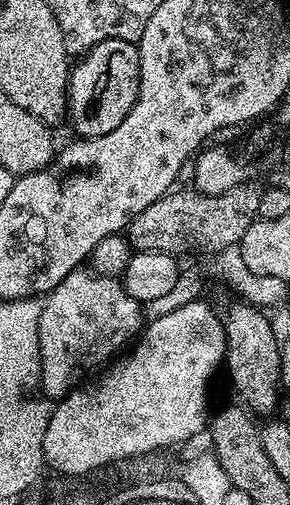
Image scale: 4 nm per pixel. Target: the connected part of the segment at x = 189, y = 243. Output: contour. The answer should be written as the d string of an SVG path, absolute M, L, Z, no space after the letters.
M246 186L225 190L225 194L213 194L212 196L204 196L198 190L179 191L172 190L167 195L157 198L157 202L153 202L153 206L141 210L141 214L137 214L137 218L133 218L127 225L125 235L135 252L180 254L179 252L188 248L191 252L203 251L209 252L208 254L216 254L225 250L226 247L239 245L241 238L245 238L245 230L249 230L253 219L253 192L251 196L251 192Z

